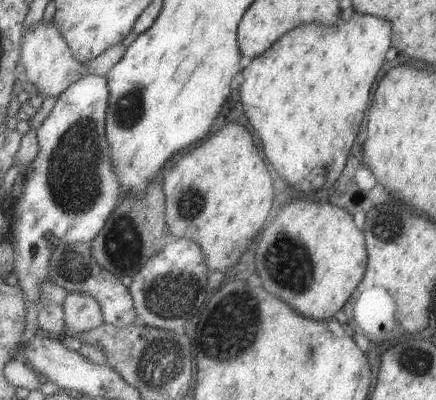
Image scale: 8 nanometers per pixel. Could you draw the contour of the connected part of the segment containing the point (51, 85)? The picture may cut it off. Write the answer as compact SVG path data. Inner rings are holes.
M43 19L35 23L26 31L24 45L22 46L21 69L26 72L27 81L37 88L40 96L59 98L69 87L78 83L85 75L89 74L89 69L80 63L75 57L70 45L63 38L62 32L54 25L53 19L49 22Z

